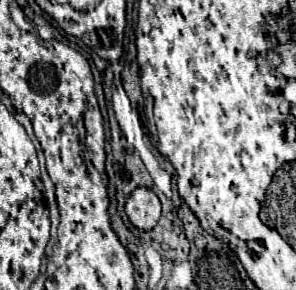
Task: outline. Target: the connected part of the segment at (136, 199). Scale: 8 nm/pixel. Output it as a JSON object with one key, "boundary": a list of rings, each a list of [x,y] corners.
{"boundary":[[[139,186],[125,204],[125,212],[129,220],[139,228],[139,230],[151,230],[159,216],[161,216],[161,202],[157,194],[145,186]]]}

